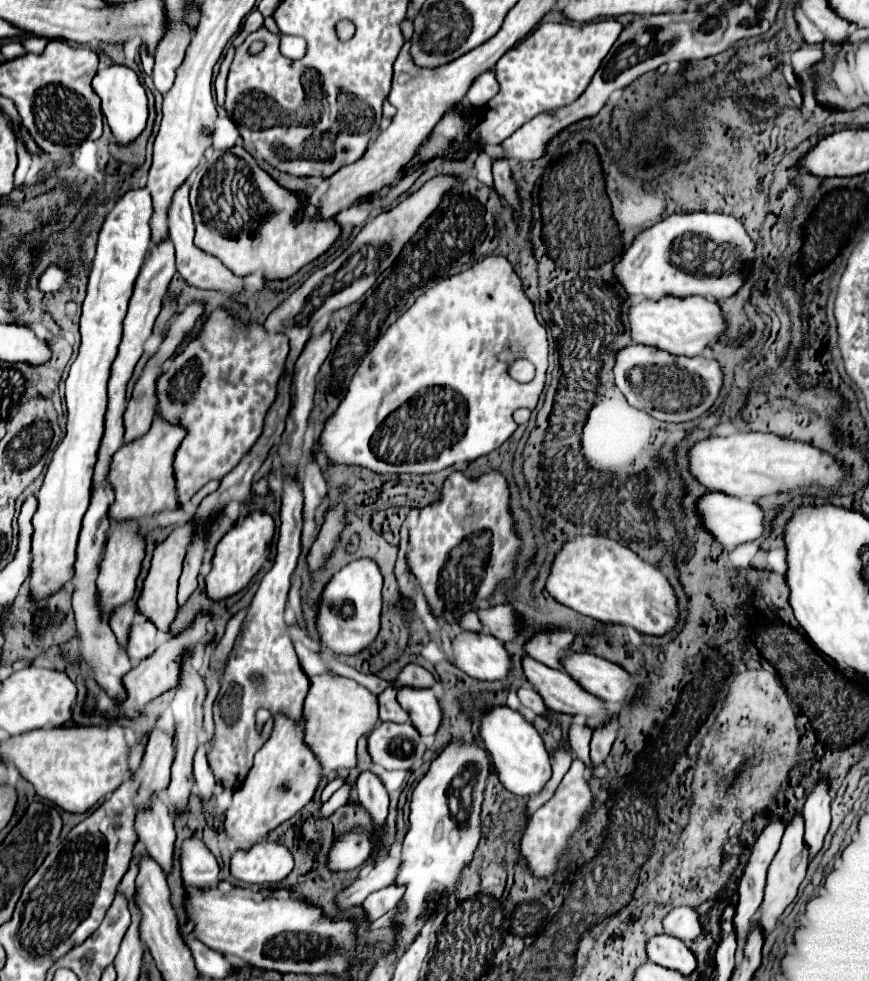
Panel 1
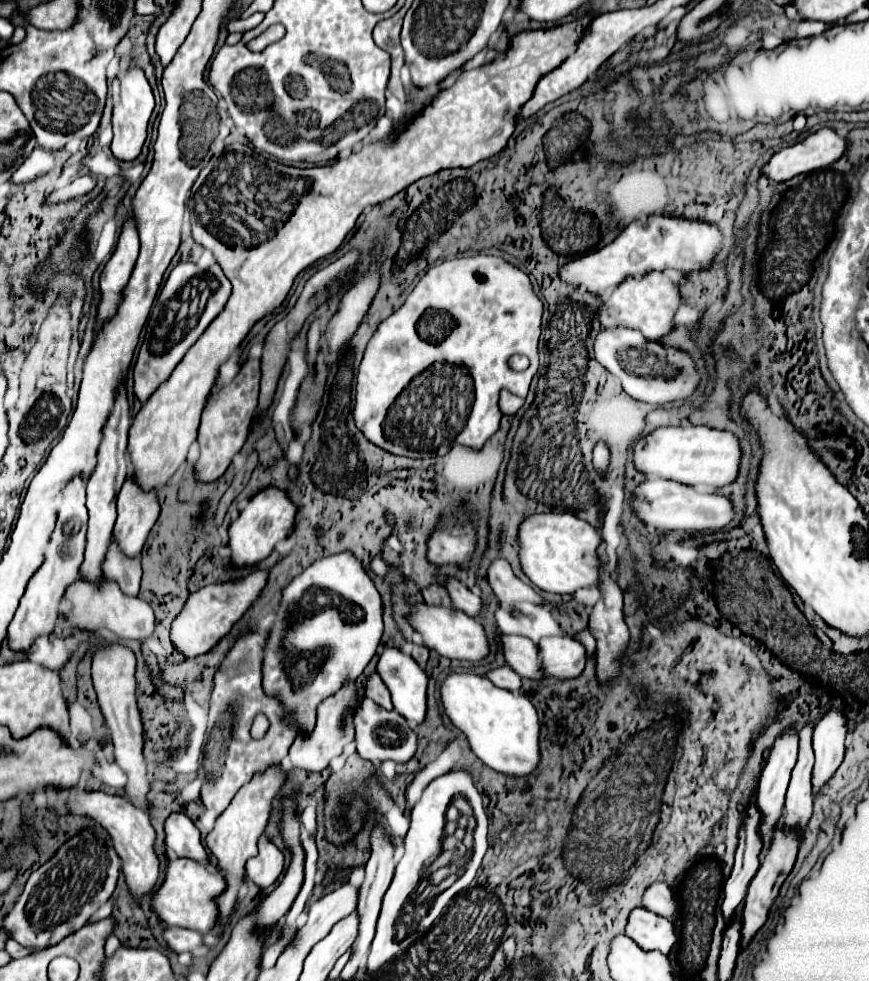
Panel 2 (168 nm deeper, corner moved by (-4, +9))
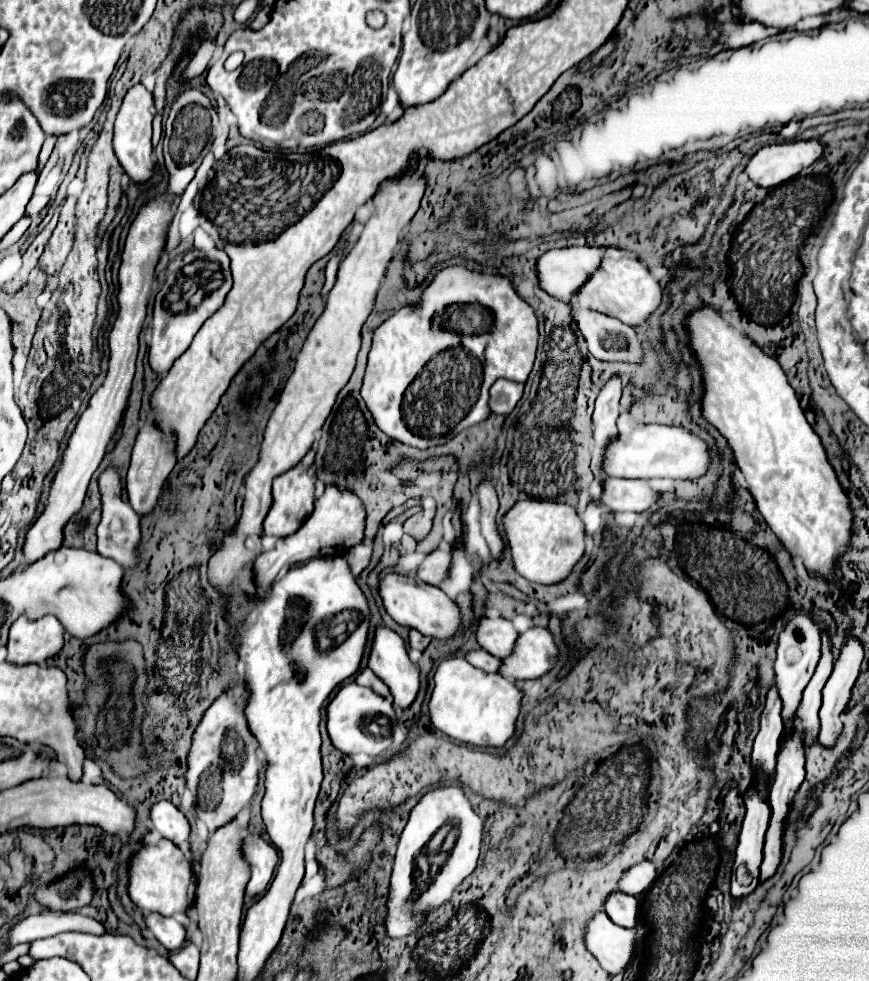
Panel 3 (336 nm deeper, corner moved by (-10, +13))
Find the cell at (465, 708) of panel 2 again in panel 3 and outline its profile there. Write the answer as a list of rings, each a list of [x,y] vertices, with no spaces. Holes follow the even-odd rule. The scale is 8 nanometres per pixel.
[[[454,656],[450,660],[442,660],[436,668],[428,712],[430,712],[432,726],[444,732],[446,736],[450,736],[452,740],[472,744],[472,746],[502,746],[508,738],[514,736],[516,718],[520,714],[520,700],[522,700],[522,692],[516,688],[512,680],[502,678],[500,674],[486,674],[474,668],[472,664],[466,664],[464,658]]]

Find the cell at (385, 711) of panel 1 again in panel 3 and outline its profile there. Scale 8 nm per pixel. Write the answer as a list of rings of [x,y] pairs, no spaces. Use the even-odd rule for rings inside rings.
[[[364,668],[362,672],[358,672],[358,674],[354,676],[354,682],[360,684],[360,686],[366,686],[366,688],[372,688],[372,690],[374,690],[376,694],[380,694],[380,696],[388,696],[388,694],[390,694],[388,686],[386,686],[370,668]]]

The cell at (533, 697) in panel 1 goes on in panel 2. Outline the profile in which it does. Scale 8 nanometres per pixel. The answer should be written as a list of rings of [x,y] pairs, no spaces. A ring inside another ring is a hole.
[[[504,666],[504,668],[496,668],[492,672],[488,672],[488,678],[498,686],[498,688],[506,688],[510,692],[518,692],[522,688],[522,678],[510,668],[510,666]]]

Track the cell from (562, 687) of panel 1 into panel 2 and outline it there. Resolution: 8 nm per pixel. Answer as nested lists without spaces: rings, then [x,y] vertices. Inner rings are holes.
[[[502,636],[506,662],[524,678],[546,680],[550,678],[540,664],[540,648],[526,636]]]

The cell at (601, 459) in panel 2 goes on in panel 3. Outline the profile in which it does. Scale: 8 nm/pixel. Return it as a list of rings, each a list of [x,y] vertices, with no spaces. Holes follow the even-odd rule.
[[[612,376],[596,398],[596,408],[594,408],[594,416],[592,416],[596,422],[596,432],[594,432],[596,448],[594,448],[594,458],[592,458],[592,470],[596,474],[596,480],[606,478],[600,458],[602,458],[606,440],[616,436],[616,432],[618,432],[616,420],[620,414],[620,396],[622,396],[622,378]]]

